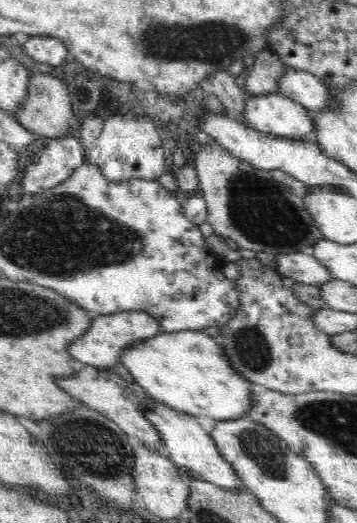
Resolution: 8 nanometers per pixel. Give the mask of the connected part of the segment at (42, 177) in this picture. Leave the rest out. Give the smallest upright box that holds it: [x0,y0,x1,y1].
[21,136,86,195]

